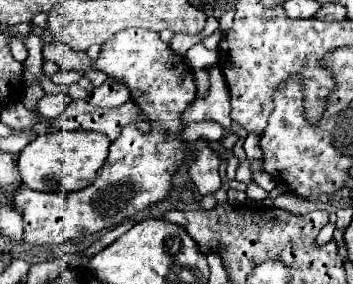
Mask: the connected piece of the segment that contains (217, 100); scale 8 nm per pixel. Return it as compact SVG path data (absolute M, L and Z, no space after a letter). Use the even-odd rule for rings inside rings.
M211 67L211 91L207 99L195 99L181 115L185 125L211 119L223 125L227 129L231 125L231 105L229 105L229 89L225 83L225 77L219 67Z

